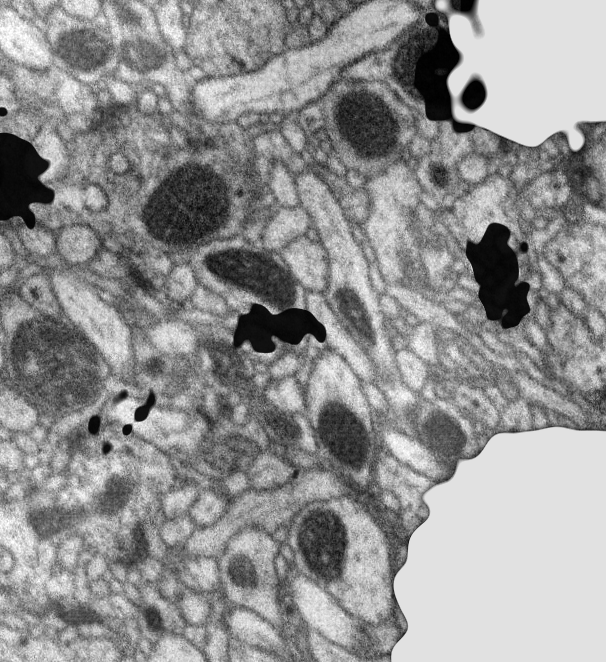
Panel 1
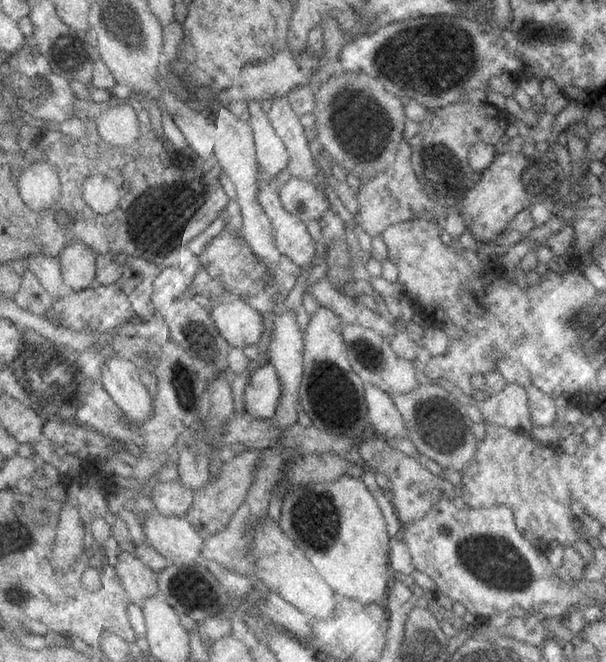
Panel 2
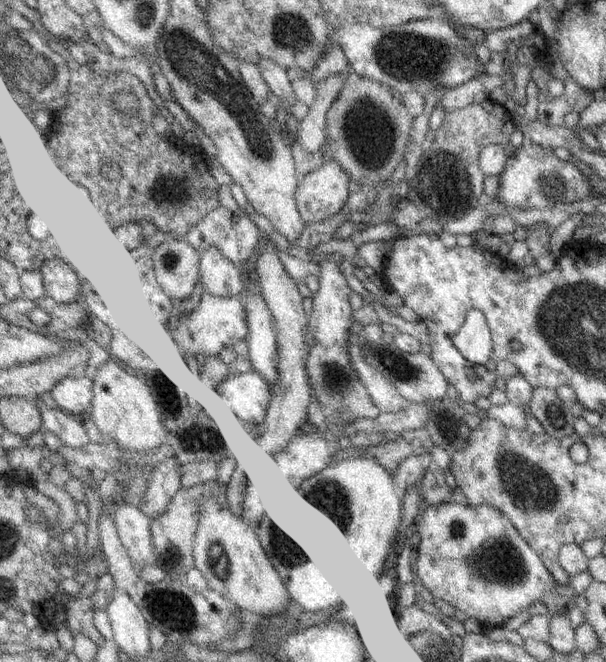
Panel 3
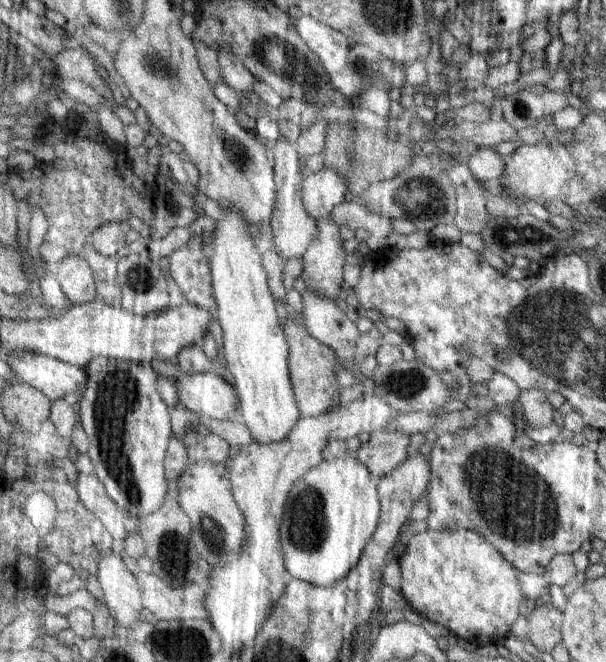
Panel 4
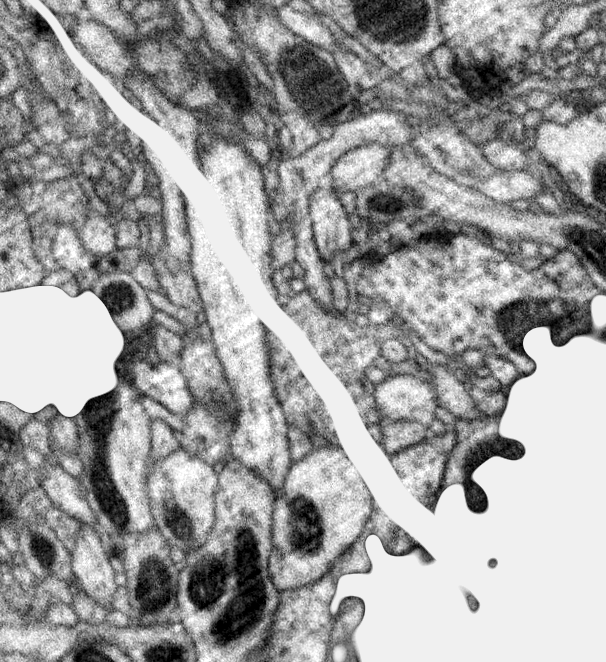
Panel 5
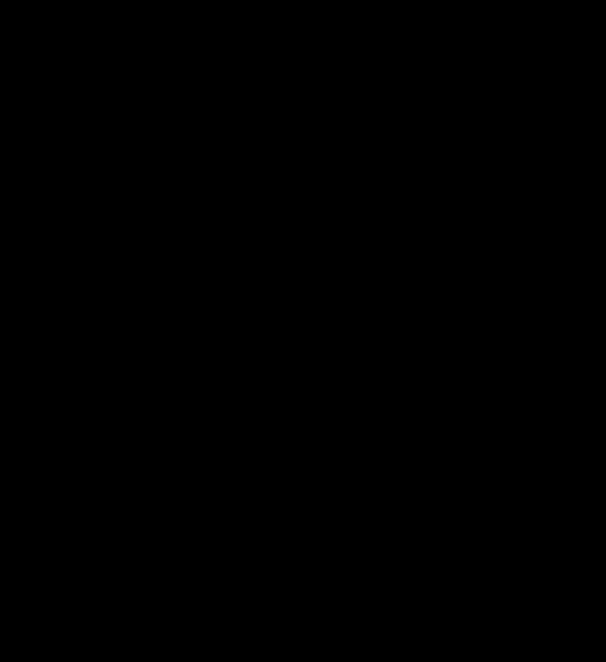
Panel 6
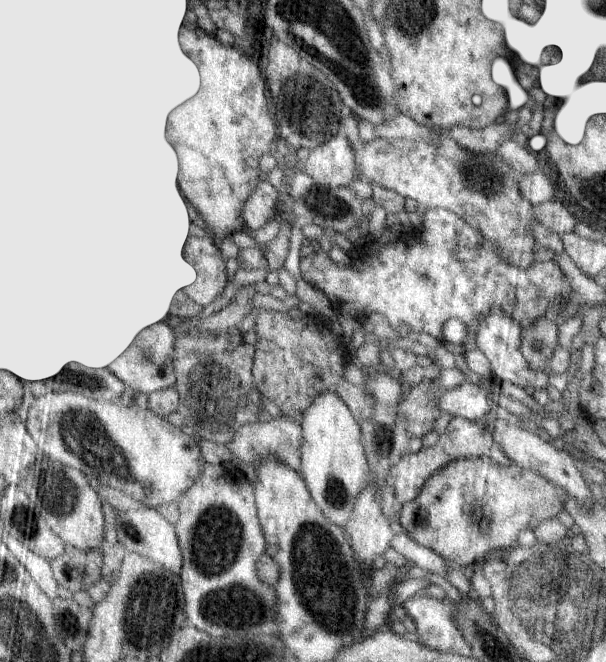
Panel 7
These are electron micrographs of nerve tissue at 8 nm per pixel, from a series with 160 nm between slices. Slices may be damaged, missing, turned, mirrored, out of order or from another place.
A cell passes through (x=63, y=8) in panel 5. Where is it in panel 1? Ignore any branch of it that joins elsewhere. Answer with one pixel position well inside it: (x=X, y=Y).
(x=77, y=1)

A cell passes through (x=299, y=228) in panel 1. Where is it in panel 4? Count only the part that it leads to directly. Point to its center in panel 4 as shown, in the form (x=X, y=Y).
(x=324, y=190)

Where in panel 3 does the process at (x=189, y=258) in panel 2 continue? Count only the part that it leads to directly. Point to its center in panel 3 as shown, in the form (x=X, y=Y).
(x=179, y=265)

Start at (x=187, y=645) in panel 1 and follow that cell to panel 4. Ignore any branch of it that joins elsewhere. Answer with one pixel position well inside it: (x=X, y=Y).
(x=123, y=595)

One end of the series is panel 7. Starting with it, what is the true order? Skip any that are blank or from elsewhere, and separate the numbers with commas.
7, 5, 4, 3, 2, 1

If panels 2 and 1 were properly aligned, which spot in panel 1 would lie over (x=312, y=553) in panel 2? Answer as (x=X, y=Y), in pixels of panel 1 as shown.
(x=309, y=564)

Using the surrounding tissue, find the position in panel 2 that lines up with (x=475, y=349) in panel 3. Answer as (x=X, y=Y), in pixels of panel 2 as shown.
(x=466, y=347)

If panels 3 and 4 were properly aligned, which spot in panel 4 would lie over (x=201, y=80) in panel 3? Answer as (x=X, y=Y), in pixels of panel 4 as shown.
(x=183, y=93)

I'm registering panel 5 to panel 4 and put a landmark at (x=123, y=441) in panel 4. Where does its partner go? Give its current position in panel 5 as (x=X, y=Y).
(x=115, y=447)

